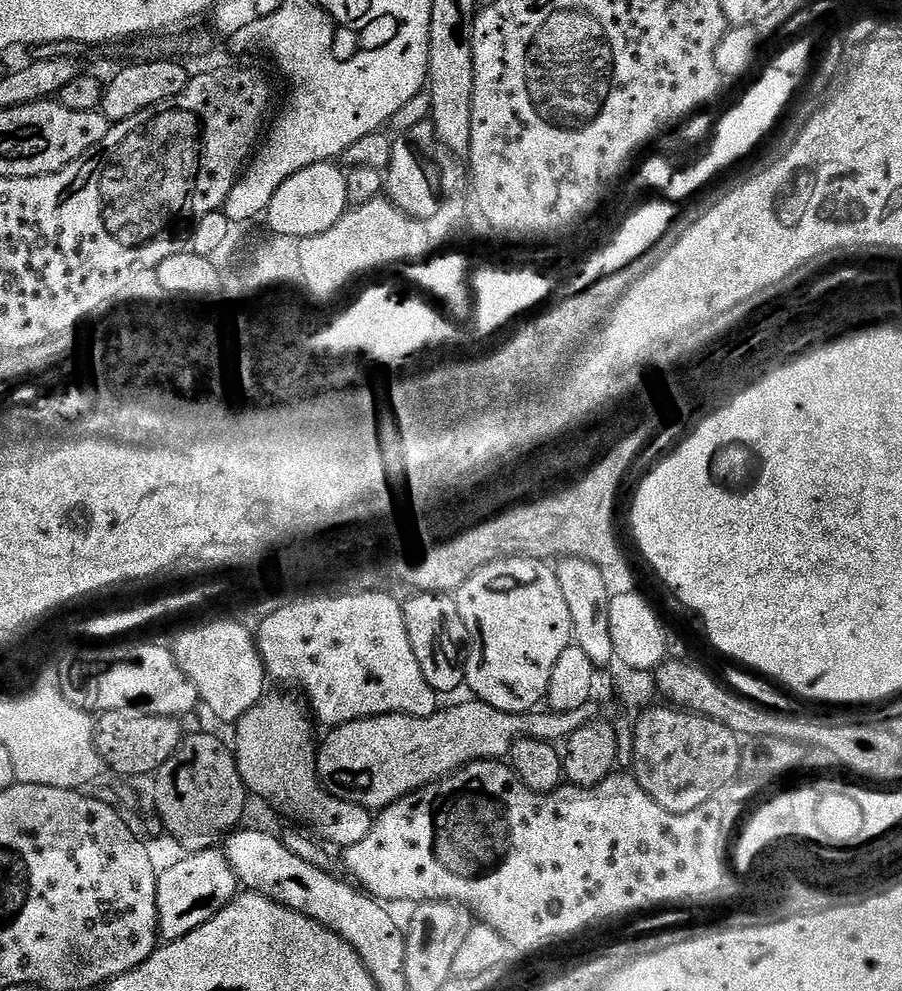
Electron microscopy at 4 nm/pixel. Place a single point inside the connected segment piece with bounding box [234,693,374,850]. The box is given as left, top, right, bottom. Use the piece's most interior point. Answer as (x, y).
(275, 750)

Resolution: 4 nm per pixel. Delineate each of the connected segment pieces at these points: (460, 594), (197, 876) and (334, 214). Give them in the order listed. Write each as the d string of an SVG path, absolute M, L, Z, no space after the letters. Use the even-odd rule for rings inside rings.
M506 557L482 566L454 593L466 622L468 644L464 678L475 699L503 712L526 713L545 703L550 674L562 650L573 643L570 609L551 563Z
M219 847L181 857L177 864L168 869L165 867L156 877L156 926L159 939L164 942L182 938L190 934L190 930L198 930L198 926L210 922L210 918L238 895L236 875Z
M332 162L315 164L292 175L268 203L264 220L273 235L304 239L325 233L348 209L348 179L345 171Z

